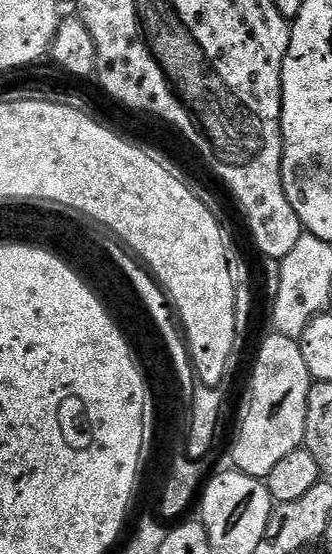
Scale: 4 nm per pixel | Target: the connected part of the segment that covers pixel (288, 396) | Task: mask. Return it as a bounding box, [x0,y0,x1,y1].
[231,335,314,480]

